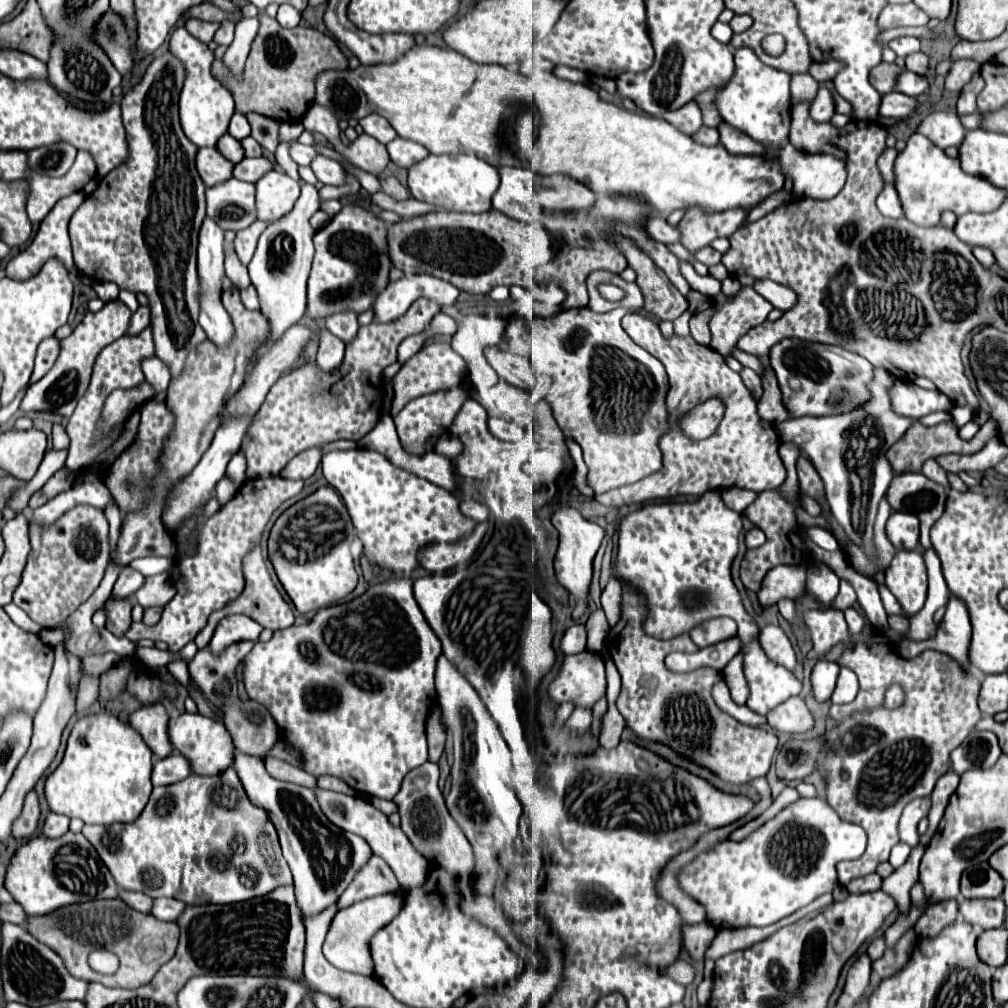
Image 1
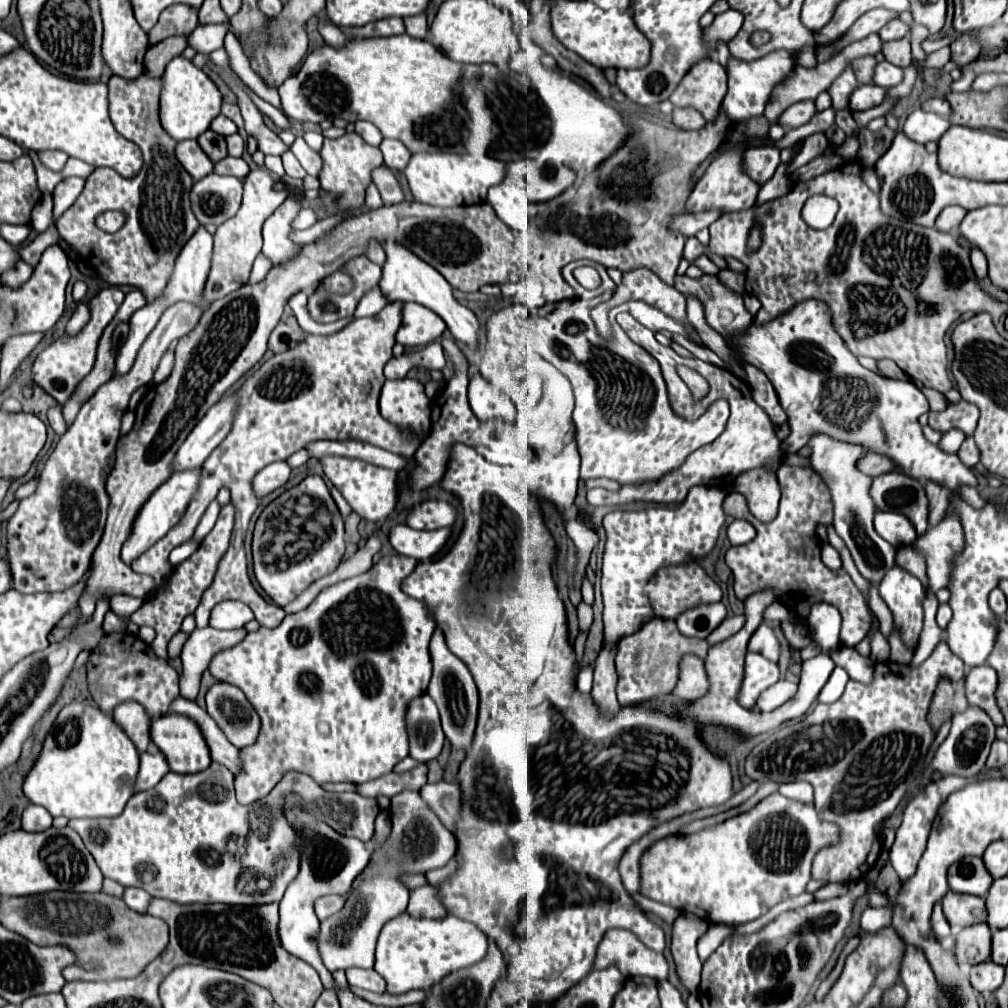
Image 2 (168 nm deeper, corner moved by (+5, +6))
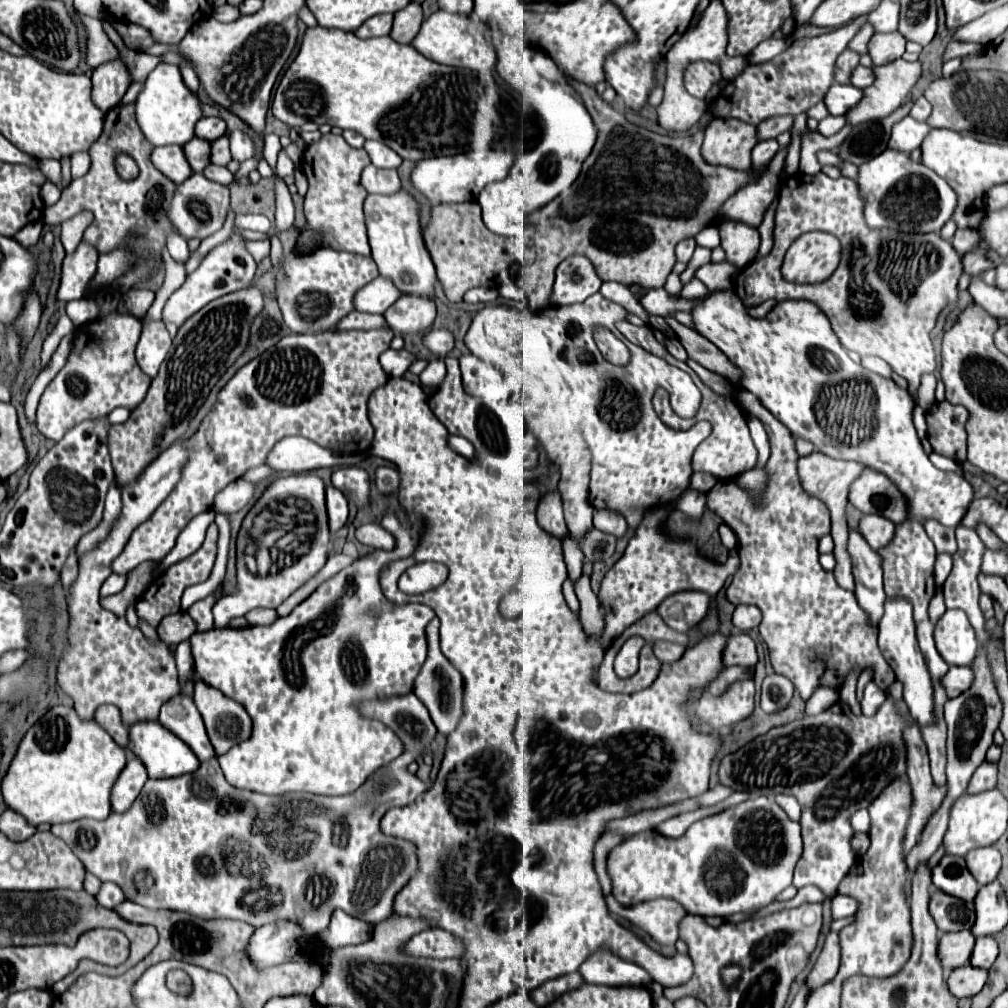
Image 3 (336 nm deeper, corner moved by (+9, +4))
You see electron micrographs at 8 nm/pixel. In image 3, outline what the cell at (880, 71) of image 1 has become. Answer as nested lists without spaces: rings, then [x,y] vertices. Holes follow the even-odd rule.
[[[846,49],[840,57],[838,57],[838,61],[836,61],[836,69],[834,69],[834,79],[838,81],[838,83],[850,83],[850,75],[852,75],[852,71],[858,67],[858,63],[860,63],[860,55],[858,53],[854,53],[854,51],[850,51],[850,49]]]

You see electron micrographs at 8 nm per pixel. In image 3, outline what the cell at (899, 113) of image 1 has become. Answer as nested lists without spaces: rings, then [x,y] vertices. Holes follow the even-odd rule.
[[[834,83],[830,87],[830,91],[826,93],[826,107],[832,115],[844,115],[848,113],[852,107],[856,107],[864,97],[864,91],[854,87],[854,85],[840,85],[840,83]]]

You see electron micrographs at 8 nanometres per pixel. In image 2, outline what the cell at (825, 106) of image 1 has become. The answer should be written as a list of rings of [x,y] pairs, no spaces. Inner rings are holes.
[[[798,101],[792,107],[784,109],[782,117],[778,117],[778,125],[782,125],[786,131],[796,129],[796,127],[808,123],[814,113],[816,113],[814,101]]]

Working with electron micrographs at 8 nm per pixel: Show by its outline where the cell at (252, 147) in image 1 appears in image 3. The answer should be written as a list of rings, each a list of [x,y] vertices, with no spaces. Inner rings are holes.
[[[220,137],[218,141],[212,141],[212,163],[216,165],[228,165],[232,161],[230,157],[230,141],[228,137]]]

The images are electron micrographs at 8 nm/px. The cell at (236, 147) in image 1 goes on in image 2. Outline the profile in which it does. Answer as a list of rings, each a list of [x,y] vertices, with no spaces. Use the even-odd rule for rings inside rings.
[[[210,129],[206,133],[202,133],[202,137],[198,137],[198,145],[202,147],[202,151],[214,161],[218,163],[220,159],[226,157],[226,141],[222,135],[212,133]]]

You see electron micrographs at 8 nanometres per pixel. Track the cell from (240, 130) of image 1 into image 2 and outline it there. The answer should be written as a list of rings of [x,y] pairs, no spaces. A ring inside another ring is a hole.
[[[218,115],[218,117],[210,123],[210,129],[212,129],[214,133],[218,133],[218,135],[224,135],[224,137],[228,137],[228,135],[232,135],[232,133],[238,131],[236,125],[234,125],[234,121],[230,121],[230,119],[224,117],[224,115]]]

